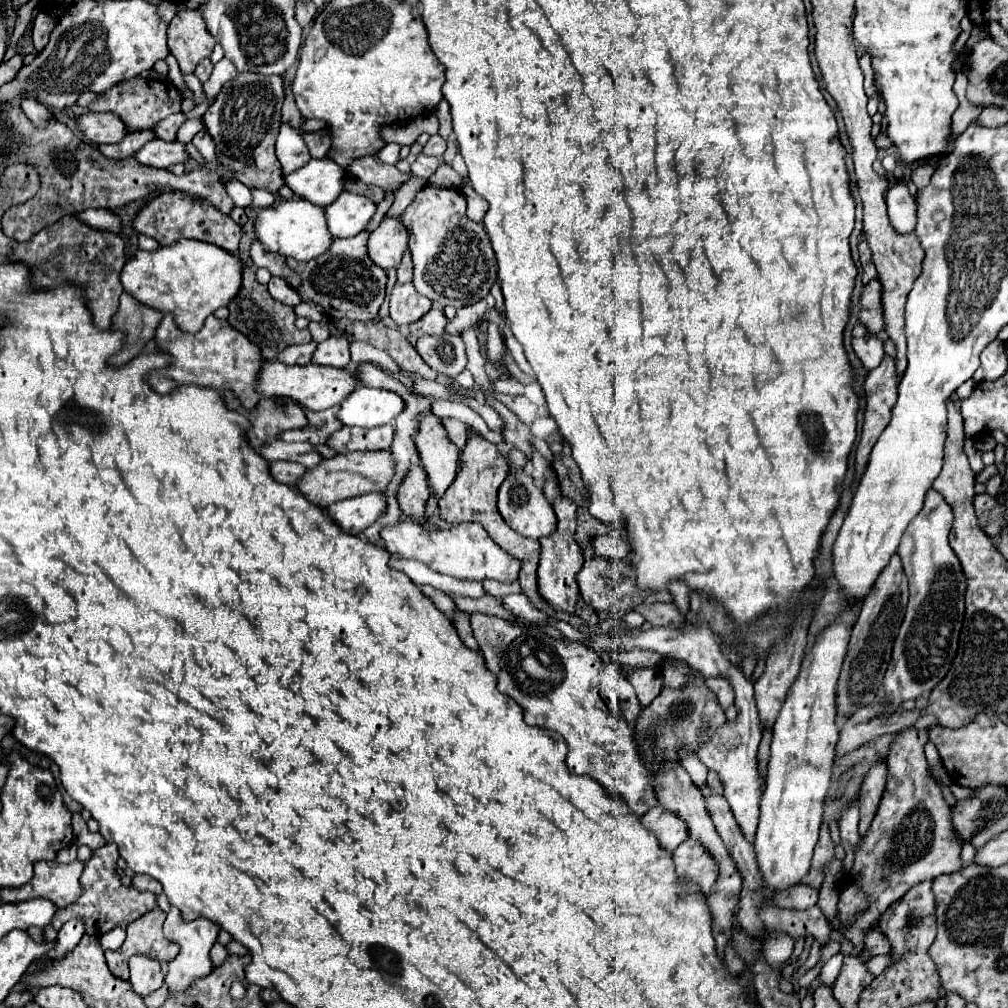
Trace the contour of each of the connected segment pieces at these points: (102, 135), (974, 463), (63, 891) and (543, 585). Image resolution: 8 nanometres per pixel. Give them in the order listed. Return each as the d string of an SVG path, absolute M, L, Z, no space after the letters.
M82 112L76 118L78 130L96 146L120 142L126 136L126 126L116 114L106 112Z
M966 438L964 443L964 451L966 452L970 467L972 468L973 472L976 474L980 473L985 467L982 461L982 452L974 448L972 439Z
M74 860L70 864L60 862L34 862L34 876L30 880L32 896L46 898L54 902L58 908L66 908L72 904L80 894L80 874L84 862Z
M558 496L554 500L554 512L558 516L558 528L552 536L542 538L542 554L540 554L540 566L538 566L538 590L540 594L544 594L542 598L556 610L566 610L570 614L570 610L574 610L576 600L580 598L580 590L576 584L576 574L582 568L584 556L582 556L582 548L574 538L576 532L576 502L566 498L566 496Z

